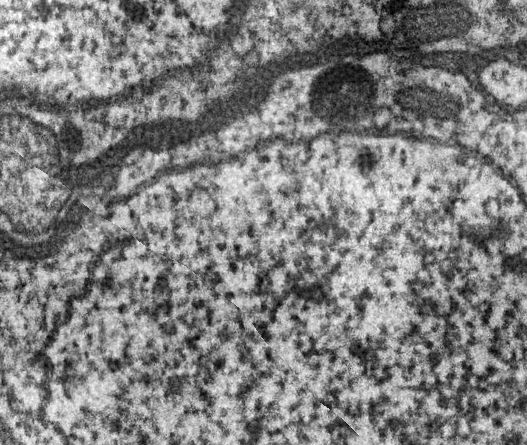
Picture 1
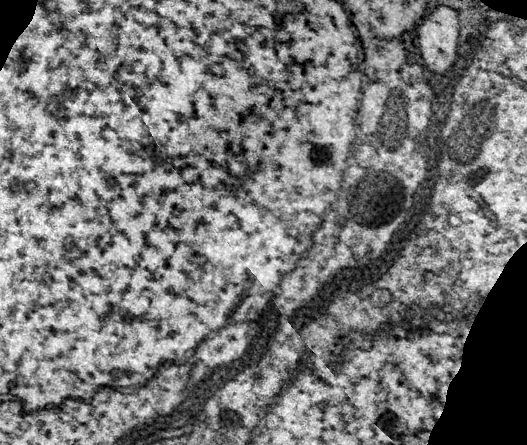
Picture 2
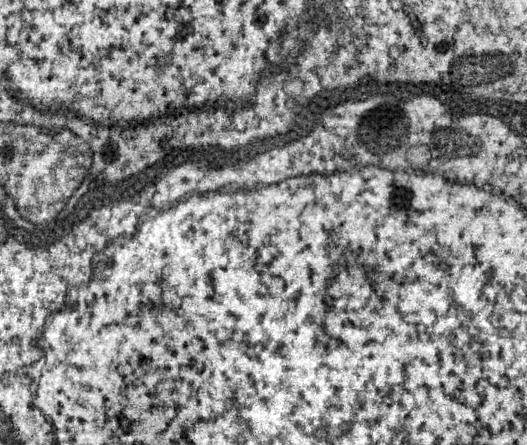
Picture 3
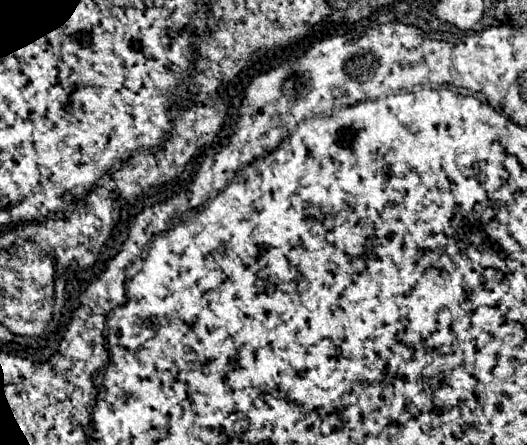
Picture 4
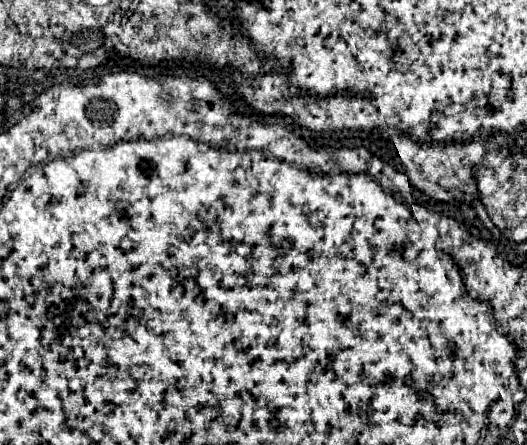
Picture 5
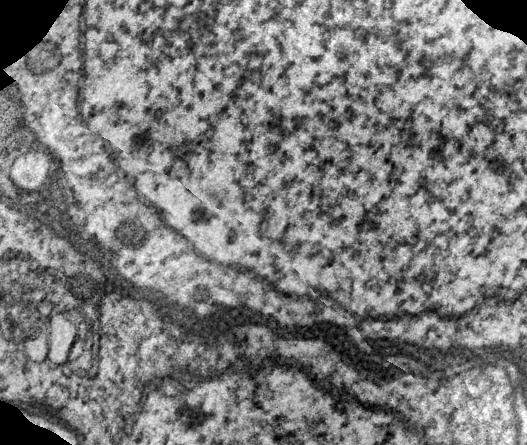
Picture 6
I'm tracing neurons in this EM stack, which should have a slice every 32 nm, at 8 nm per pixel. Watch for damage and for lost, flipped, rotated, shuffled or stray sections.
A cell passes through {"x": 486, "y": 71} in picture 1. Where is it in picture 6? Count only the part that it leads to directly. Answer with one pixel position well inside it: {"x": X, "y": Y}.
{"x": 29, "y": 171}

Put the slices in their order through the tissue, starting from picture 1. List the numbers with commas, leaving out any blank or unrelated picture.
1, 2, 3, 4, 5, 6

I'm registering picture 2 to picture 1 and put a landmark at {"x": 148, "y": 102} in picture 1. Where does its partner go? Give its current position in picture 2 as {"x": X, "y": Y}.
{"x": 290, "y": 359}

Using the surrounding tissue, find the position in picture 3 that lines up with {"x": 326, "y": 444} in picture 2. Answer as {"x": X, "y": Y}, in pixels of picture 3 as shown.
{"x": 124, "y": 52}

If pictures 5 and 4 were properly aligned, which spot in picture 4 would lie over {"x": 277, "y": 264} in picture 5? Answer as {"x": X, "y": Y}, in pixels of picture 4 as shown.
{"x": 271, "y": 282}

